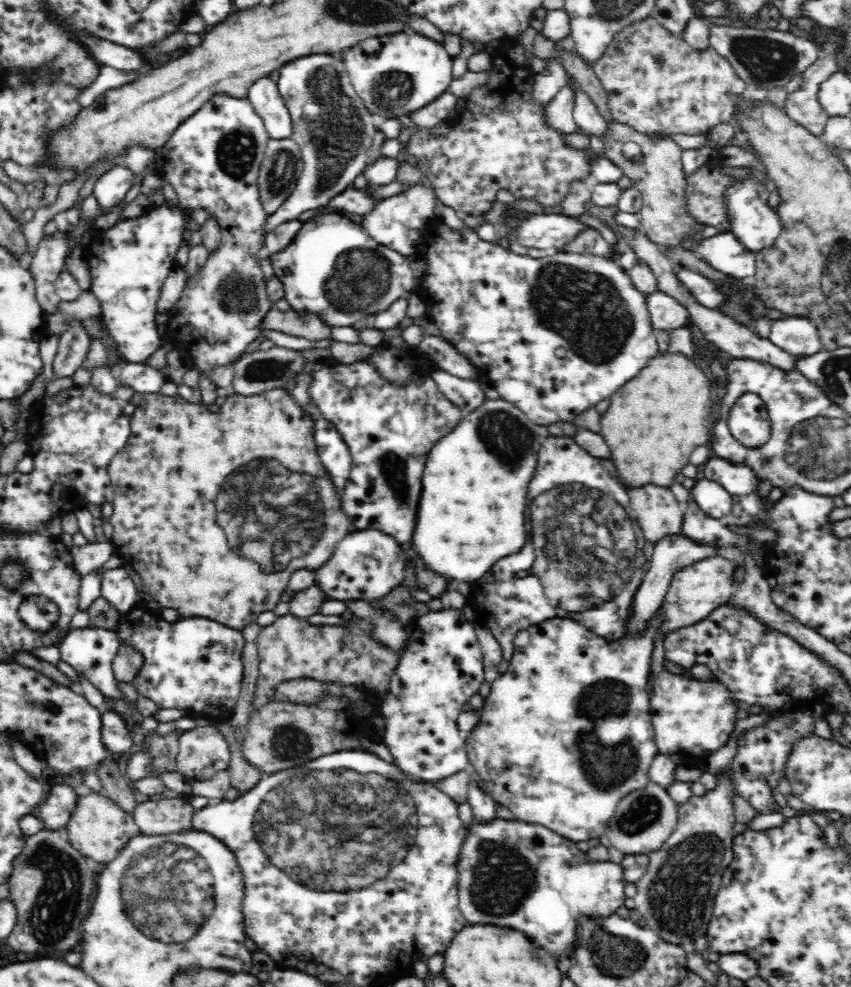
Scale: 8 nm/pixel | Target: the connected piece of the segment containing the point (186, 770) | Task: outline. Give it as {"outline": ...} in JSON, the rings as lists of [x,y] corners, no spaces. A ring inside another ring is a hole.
{"outline":[[[217,725],[197,726],[179,736],[177,772],[183,774],[188,781],[208,780],[217,772],[227,770],[229,764],[230,749],[226,737],[220,732]]]}

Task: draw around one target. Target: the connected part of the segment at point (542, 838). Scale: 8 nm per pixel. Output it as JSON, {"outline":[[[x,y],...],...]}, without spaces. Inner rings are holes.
{"outline":[[[472,817],[466,827],[457,862],[459,910],[469,925],[496,922],[523,932],[536,946],[550,953],[558,962],[564,954],[570,957],[578,942],[582,919],[608,918],[625,904],[626,879],[621,865],[610,861],[592,861],[576,843],[539,824],[518,819],[476,820]]]}

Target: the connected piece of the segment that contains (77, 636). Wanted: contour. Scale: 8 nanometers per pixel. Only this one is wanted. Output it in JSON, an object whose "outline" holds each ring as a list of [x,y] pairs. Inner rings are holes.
{"outline":[[[83,627],[72,629],[60,642],[61,659],[67,662],[76,672],[82,673],[102,694],[120,700],[121,693],[117,691],[117,678],[113,673],[113,660],[118,650],[119,636],[115,630],[103,629],[102,627]]]}

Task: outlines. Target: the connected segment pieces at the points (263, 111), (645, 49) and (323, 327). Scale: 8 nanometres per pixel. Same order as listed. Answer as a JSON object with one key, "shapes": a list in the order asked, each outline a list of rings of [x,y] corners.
{"shapes":[[[[262,78],[250,86],[247,98],[255,111],[263,118],[271,139],[290,139],[293,124],[290,111],[283,101],[276,82]]],[[[656,18],[636,21],[614,35],[606,46],[605,54],[591,67],[602,87],[606,90],[606,105],[616,122],[631,126],[638,132],[655,132],[666,137],[673,134],[705,136],[720,120],[716,112],[735,112],[734,104],[741,98],[746,83],[736,75],[727,58],[718,54],[712,47],[693,49],[681,36],[664,28]]],[[[272,308],[261,321],[262,331],[276,330],[312,342],[324,340],[331,335],[331,327],[309,310],[290,308],[287,311],[280,311]]]]}

